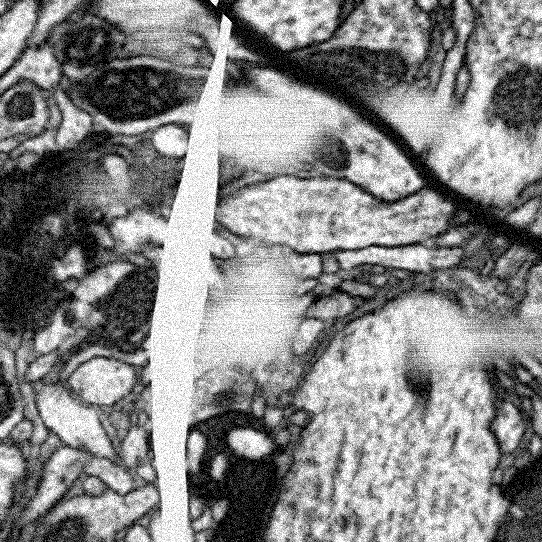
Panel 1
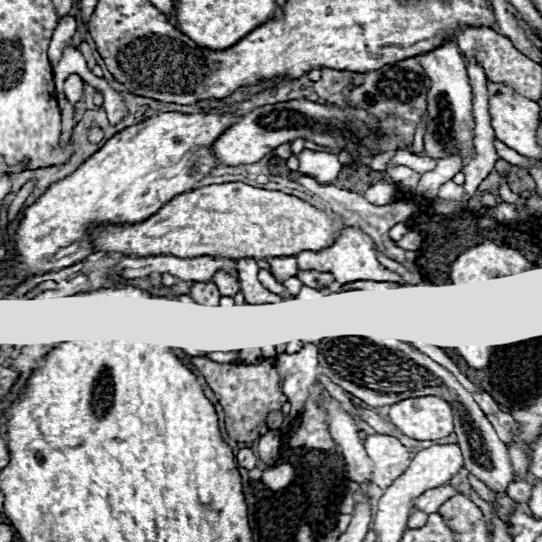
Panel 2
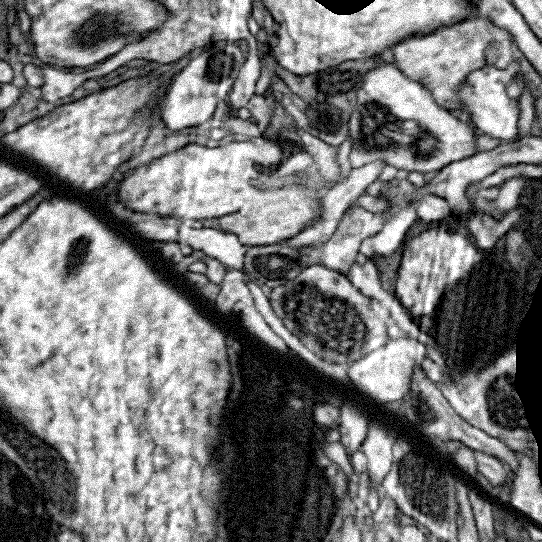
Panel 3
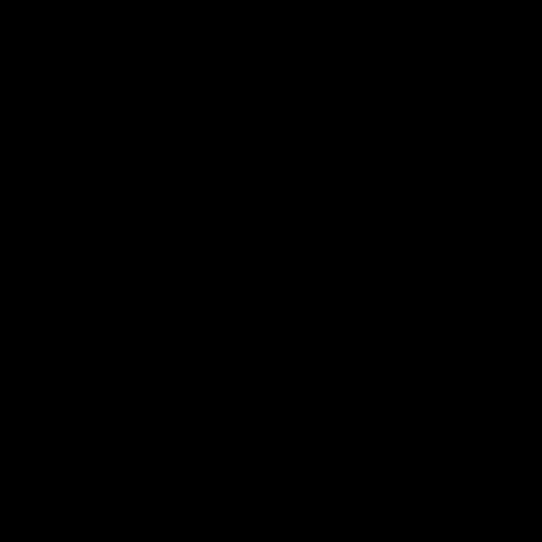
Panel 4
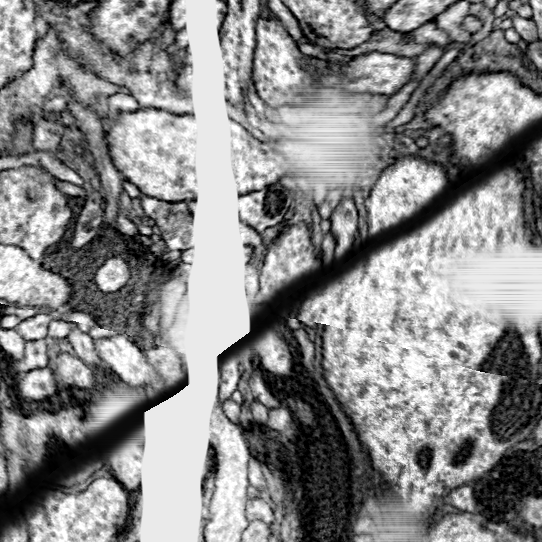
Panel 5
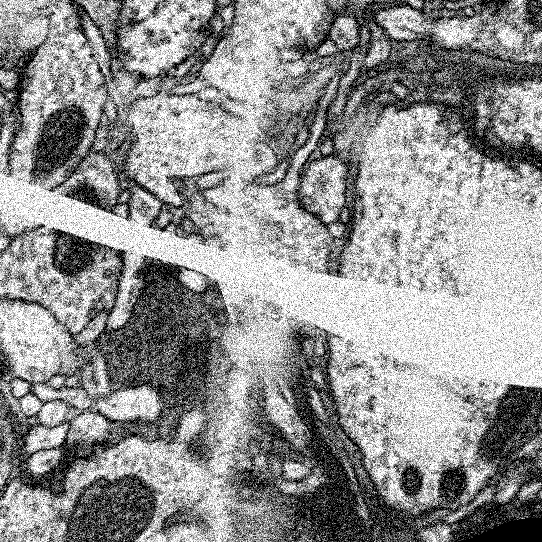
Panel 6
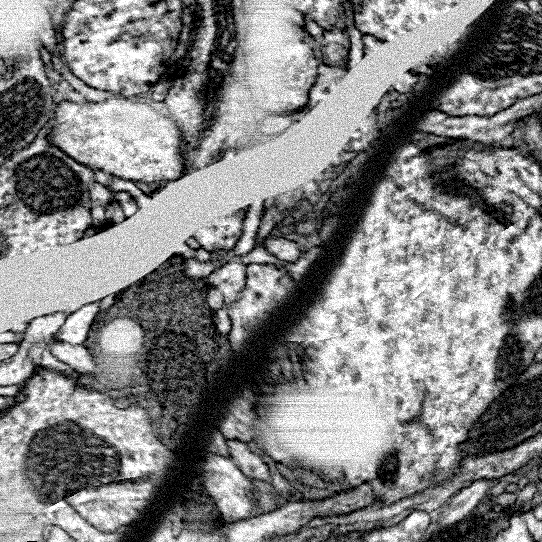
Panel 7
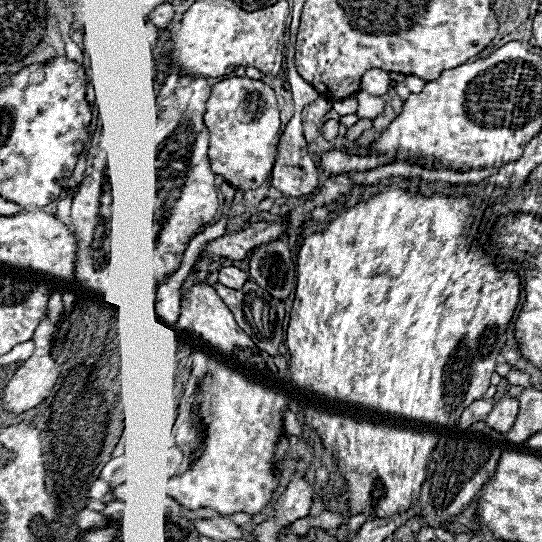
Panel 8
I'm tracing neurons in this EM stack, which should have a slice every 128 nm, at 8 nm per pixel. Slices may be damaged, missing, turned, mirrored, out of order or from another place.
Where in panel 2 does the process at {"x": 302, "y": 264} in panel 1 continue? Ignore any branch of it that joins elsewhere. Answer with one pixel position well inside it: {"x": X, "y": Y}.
{"x": 227, "y": 287}

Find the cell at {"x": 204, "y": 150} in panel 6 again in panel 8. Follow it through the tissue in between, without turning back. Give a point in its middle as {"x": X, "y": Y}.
{"x": 27, "y": 257}

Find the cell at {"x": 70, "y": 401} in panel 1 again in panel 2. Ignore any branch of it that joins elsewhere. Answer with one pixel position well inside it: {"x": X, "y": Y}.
{"x": 432, "y": 468}

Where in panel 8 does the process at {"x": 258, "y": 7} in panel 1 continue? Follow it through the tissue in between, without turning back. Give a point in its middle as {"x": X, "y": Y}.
{"x": 215, "y": 39}

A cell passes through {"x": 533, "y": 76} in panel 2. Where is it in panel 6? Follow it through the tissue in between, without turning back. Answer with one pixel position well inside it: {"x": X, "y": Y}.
{"x": 62, "y": 103}

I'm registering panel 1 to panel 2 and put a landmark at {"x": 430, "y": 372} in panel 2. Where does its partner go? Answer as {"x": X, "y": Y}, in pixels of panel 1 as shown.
{"x": 86, "y": 326}

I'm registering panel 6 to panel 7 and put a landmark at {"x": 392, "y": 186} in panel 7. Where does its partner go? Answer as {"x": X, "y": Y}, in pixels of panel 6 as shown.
{"x": 446, "y": 133}

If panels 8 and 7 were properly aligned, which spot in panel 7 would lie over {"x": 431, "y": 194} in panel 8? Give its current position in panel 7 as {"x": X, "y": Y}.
{"x": 434, "y": 126}

